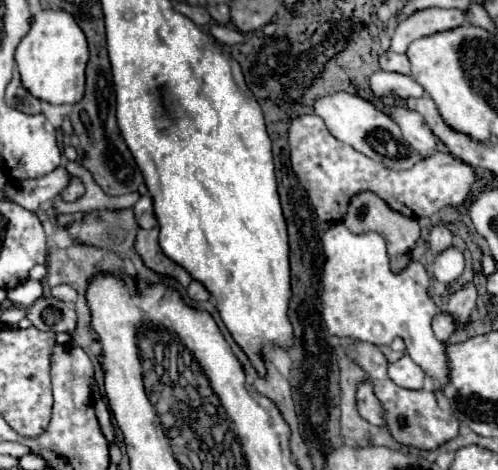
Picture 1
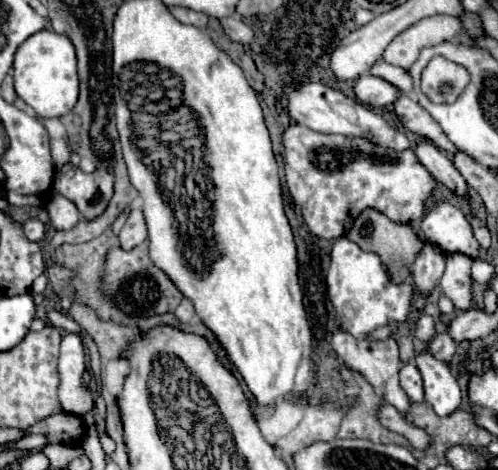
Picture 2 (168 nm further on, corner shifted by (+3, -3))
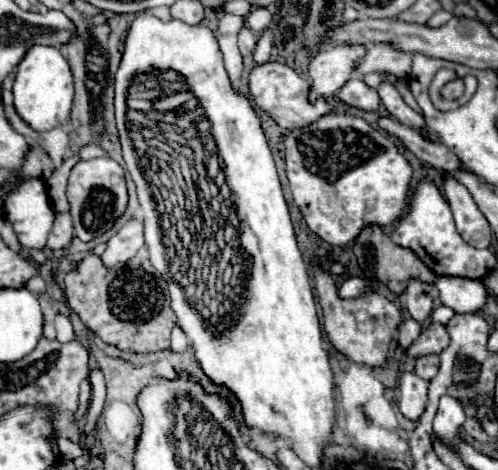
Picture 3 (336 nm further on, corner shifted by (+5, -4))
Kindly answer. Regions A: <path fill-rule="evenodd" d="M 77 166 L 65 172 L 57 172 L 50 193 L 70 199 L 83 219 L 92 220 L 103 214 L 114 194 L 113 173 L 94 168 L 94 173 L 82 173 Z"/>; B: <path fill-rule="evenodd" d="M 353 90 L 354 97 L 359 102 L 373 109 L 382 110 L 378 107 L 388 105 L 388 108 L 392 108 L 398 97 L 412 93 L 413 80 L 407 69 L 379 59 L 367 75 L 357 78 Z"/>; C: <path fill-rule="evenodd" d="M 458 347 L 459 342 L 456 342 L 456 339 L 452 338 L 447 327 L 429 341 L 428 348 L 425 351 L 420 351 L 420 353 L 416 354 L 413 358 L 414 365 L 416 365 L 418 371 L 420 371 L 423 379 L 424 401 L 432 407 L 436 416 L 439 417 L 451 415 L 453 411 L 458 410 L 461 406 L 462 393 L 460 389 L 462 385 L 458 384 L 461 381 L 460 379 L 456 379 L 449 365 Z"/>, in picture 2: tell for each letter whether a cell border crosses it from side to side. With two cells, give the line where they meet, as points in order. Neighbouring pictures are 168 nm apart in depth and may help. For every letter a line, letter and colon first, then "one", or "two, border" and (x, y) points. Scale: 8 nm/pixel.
A: one
B: two, border (369, 72), (385, 78), (403, 93)
C: two, border (426, 350), (431, 352), (440, 361), (448, 364)

